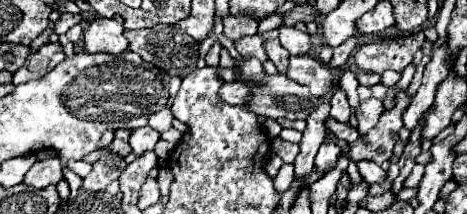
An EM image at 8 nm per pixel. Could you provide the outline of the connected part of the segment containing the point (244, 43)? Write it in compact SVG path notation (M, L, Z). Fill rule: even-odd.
M252 35L252 37L242 37L240 41L236 41L236 51L242 57L256 57L262 63L268 59L266 51L264 51L264 39L260 35Z

